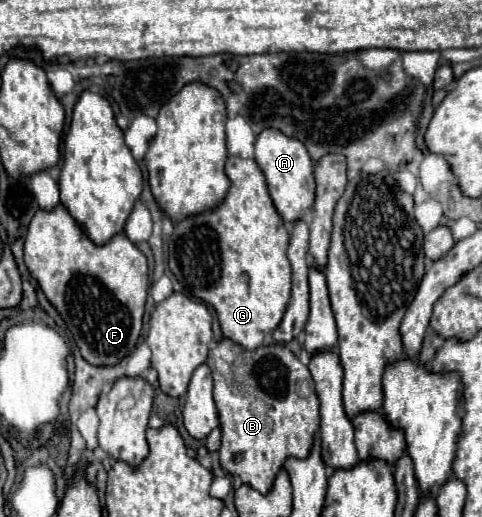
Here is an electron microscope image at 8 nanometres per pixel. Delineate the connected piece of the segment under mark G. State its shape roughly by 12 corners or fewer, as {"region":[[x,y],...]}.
{"region":[[255,160],[175,224],[169,268],[255,350],[289,302],[289,232]]}

